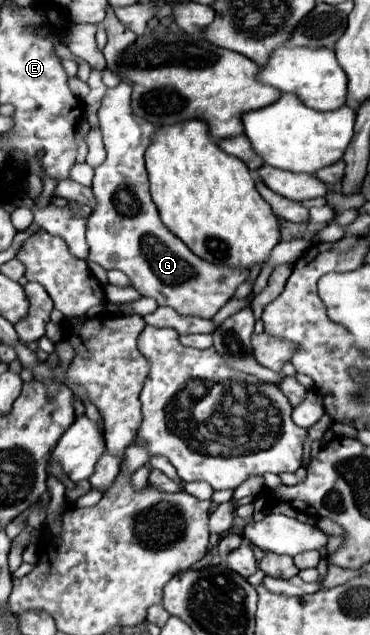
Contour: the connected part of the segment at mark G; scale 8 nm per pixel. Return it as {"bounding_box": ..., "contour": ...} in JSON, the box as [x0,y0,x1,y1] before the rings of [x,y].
{"bounding_box":[86,82,250,318],"contour":[[[120,82],[116,88],[106,90],[98,110],[108,156],[94,174],[98,206],[90,214],[86,230],[90,258],[106,270],[122,270],[132,286],[142,296],[154,298],[158,306],[170,306],[182,316],[212,318],[234,296],[238,284],[242,284],[250,272],[246,268],[216,266],[202,260],[162,224],[148,192],[148,174],[144,168],[144,150],[156,126],[132,114],[130,94],[132,86]]]}

